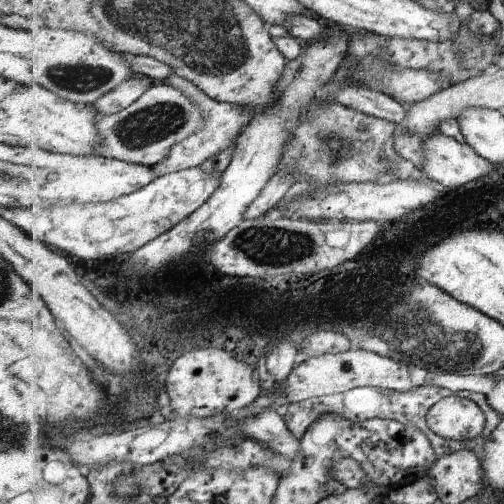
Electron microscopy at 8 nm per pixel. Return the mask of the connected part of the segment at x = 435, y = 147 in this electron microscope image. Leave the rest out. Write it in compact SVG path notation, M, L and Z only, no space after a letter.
M435 132L433 136L427 136L422 139L425 147L425 175L429 180L444 188L457 188L463 184L469 184L473 180L489 176L495 165L489 160L479 156L469 144L457 142L454 137L447 137L441 132Z

